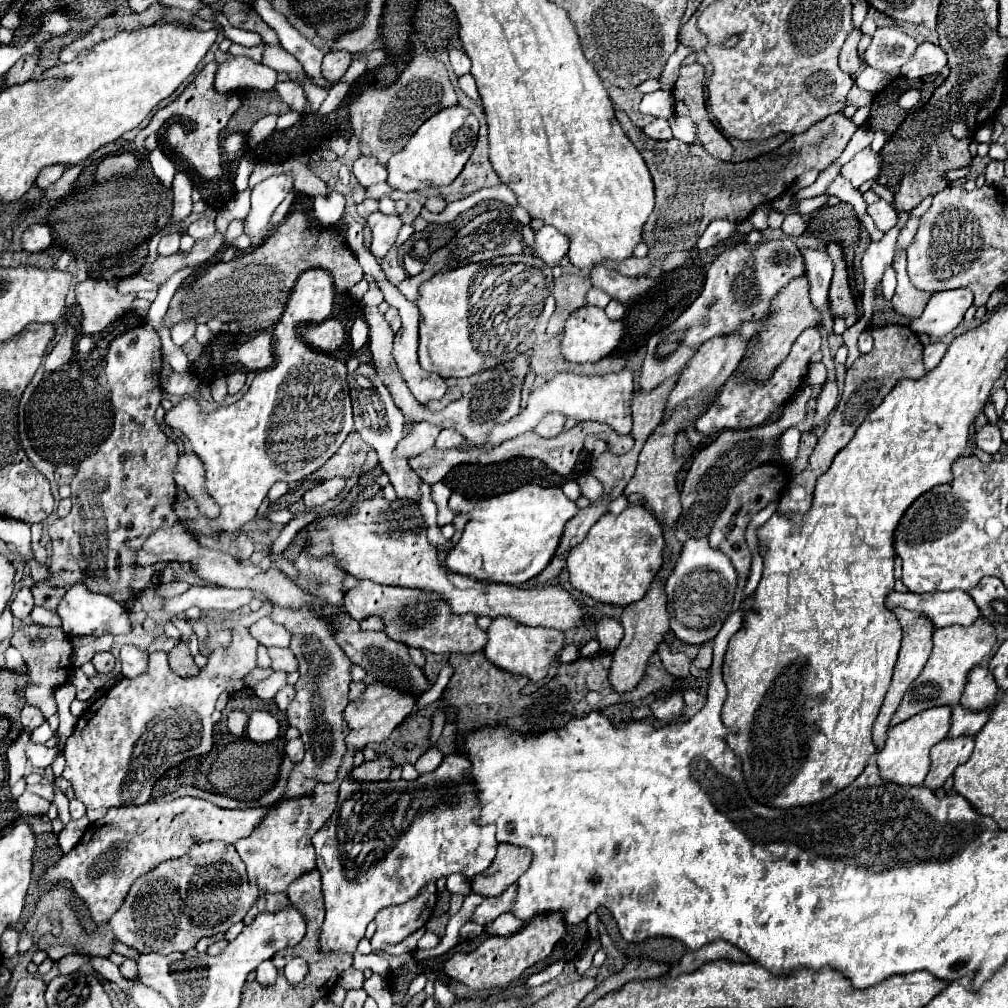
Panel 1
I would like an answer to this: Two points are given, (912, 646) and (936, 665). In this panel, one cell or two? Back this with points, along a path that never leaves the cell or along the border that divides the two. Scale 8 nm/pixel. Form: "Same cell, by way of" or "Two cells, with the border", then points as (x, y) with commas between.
Two cells, with the border (889, 729), (891, 718), (897, 711), (905, 692), (915, 681), (915, 678), (923, 671), (927, 660), (930, 658), (933, 649), (933, 634), (936, 628)

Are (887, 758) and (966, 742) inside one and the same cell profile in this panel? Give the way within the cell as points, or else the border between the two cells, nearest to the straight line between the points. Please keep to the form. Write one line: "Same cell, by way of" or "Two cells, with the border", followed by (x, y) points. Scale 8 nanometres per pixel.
Two cells, with the border (924, 785), (925, 778), (931, 767), (931, 748), (948, 737)

